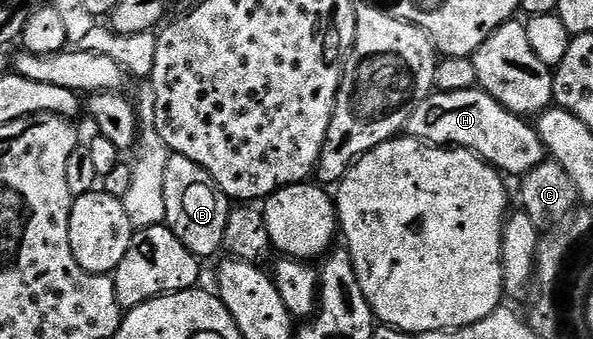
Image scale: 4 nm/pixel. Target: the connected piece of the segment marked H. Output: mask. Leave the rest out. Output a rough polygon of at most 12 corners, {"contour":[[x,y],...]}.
{"contour":[[478,86],[432,91],[405,132],[508,177],[545,158],[536,125]]}

